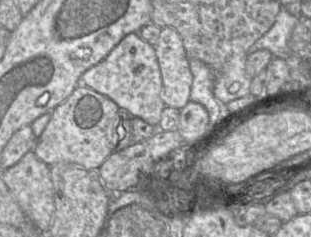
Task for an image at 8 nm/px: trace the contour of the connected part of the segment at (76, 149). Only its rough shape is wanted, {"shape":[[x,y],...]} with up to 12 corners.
{"shape":[[80,83],[36,140],[48,166],[98,170],[118,105]]}

